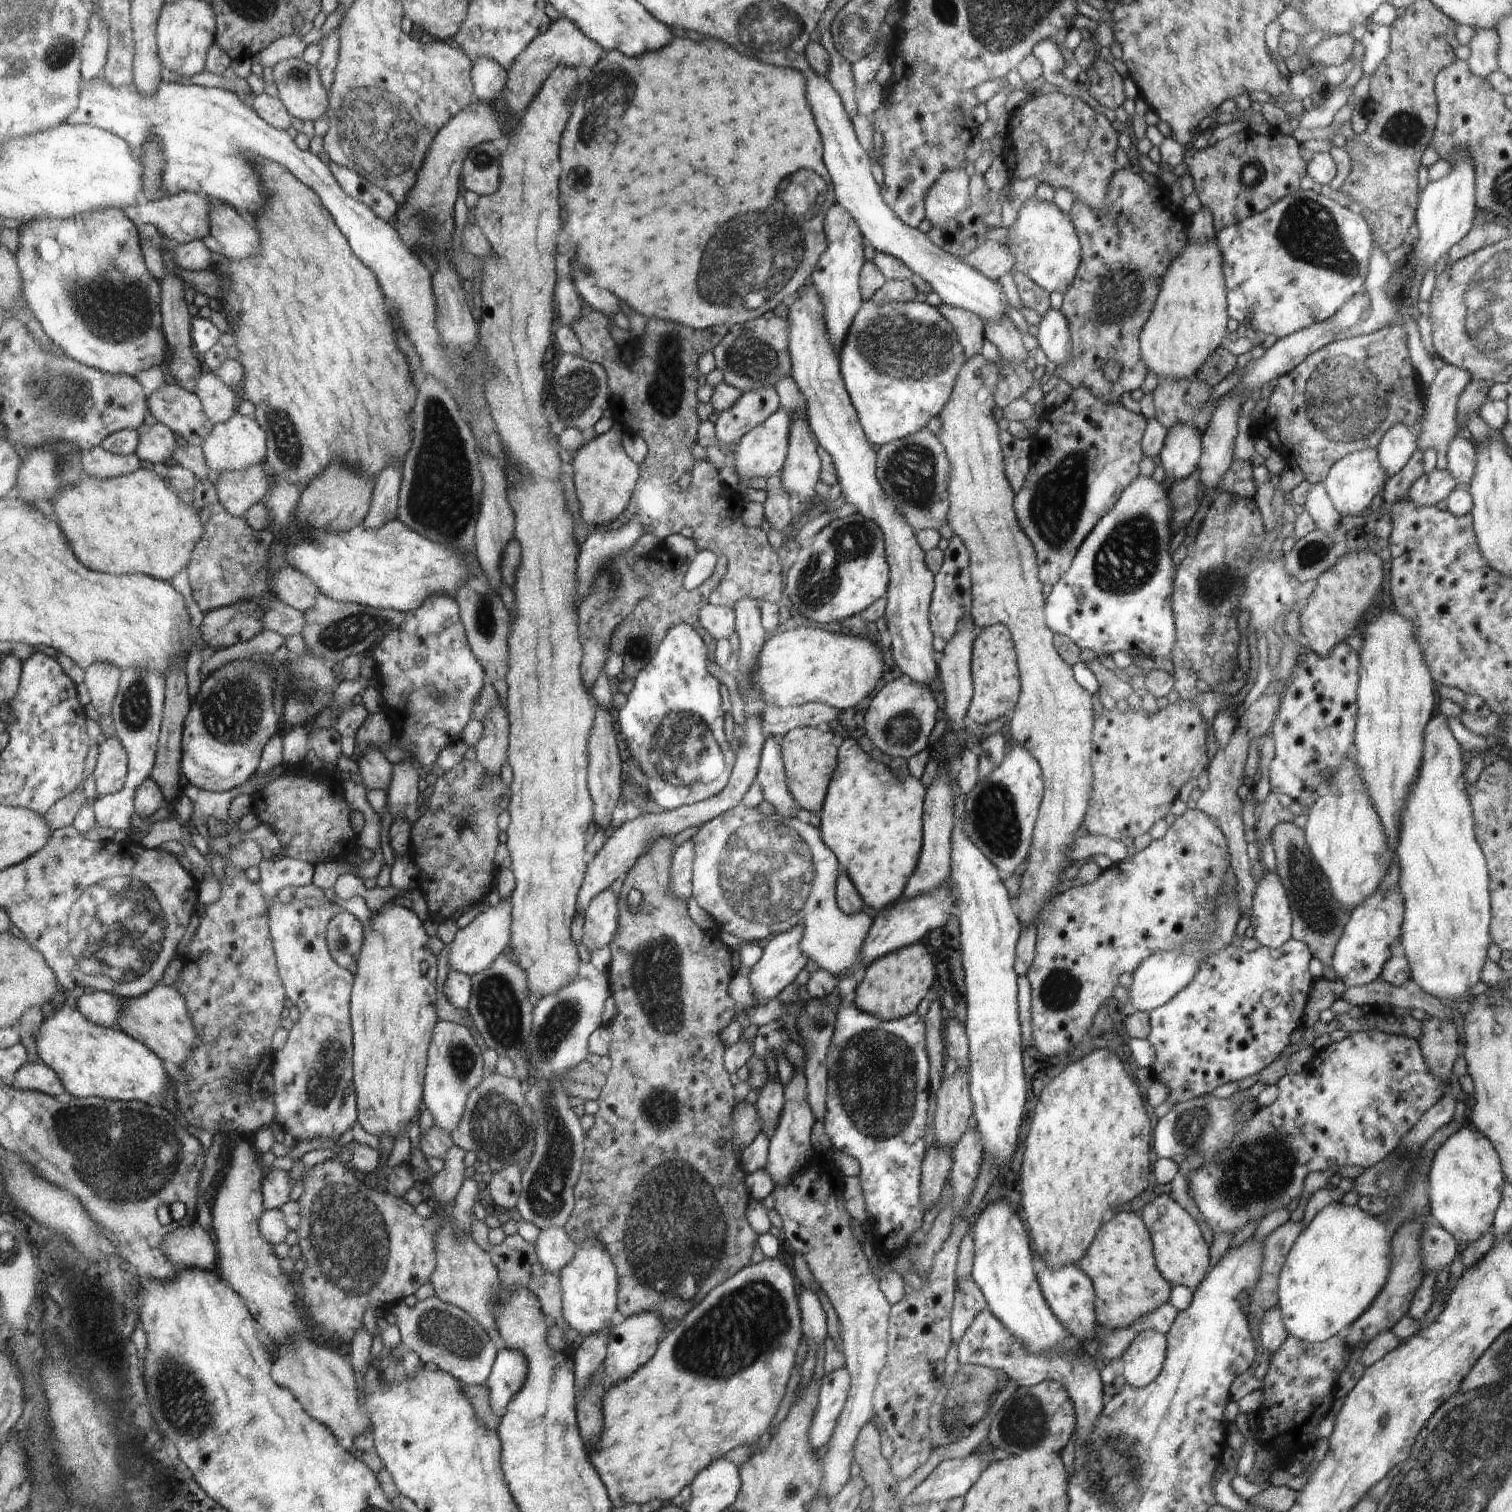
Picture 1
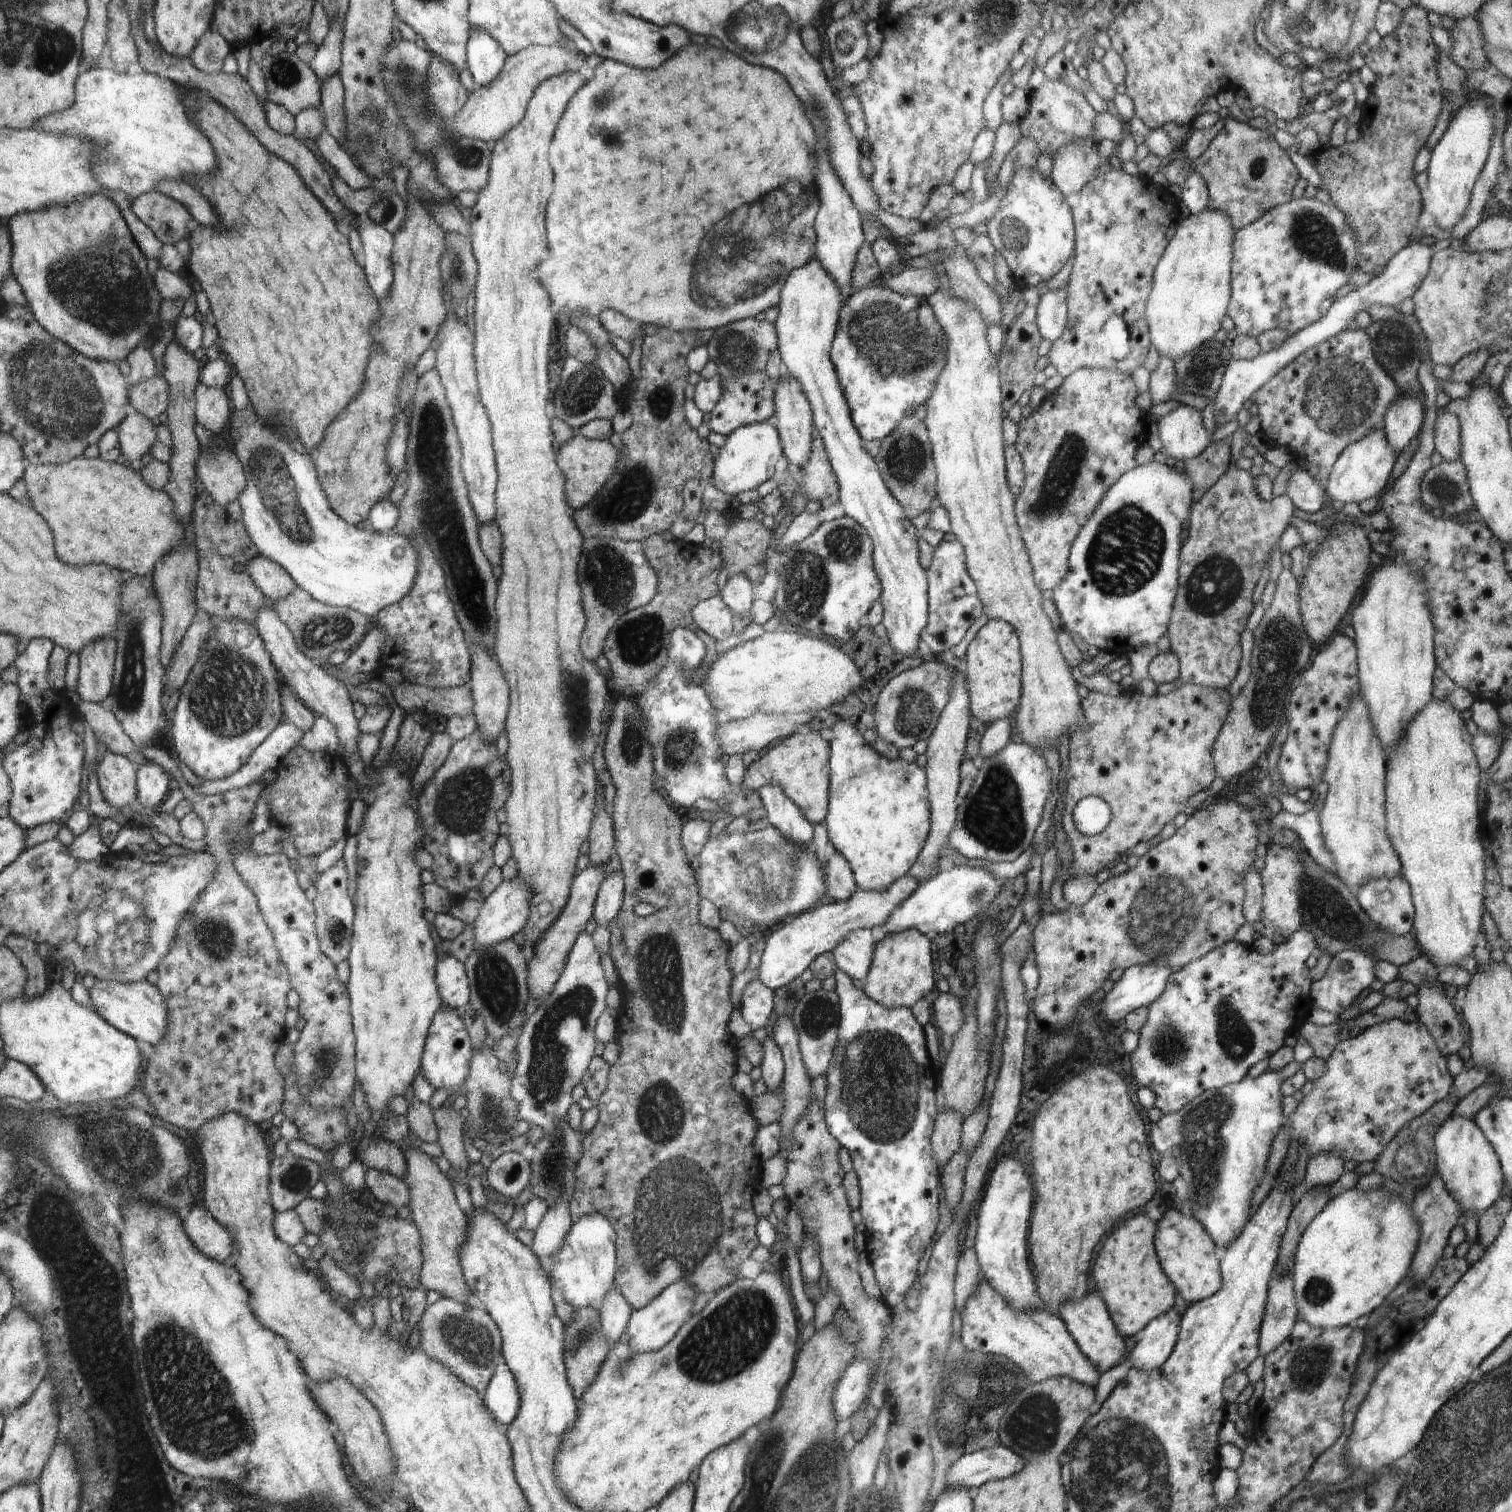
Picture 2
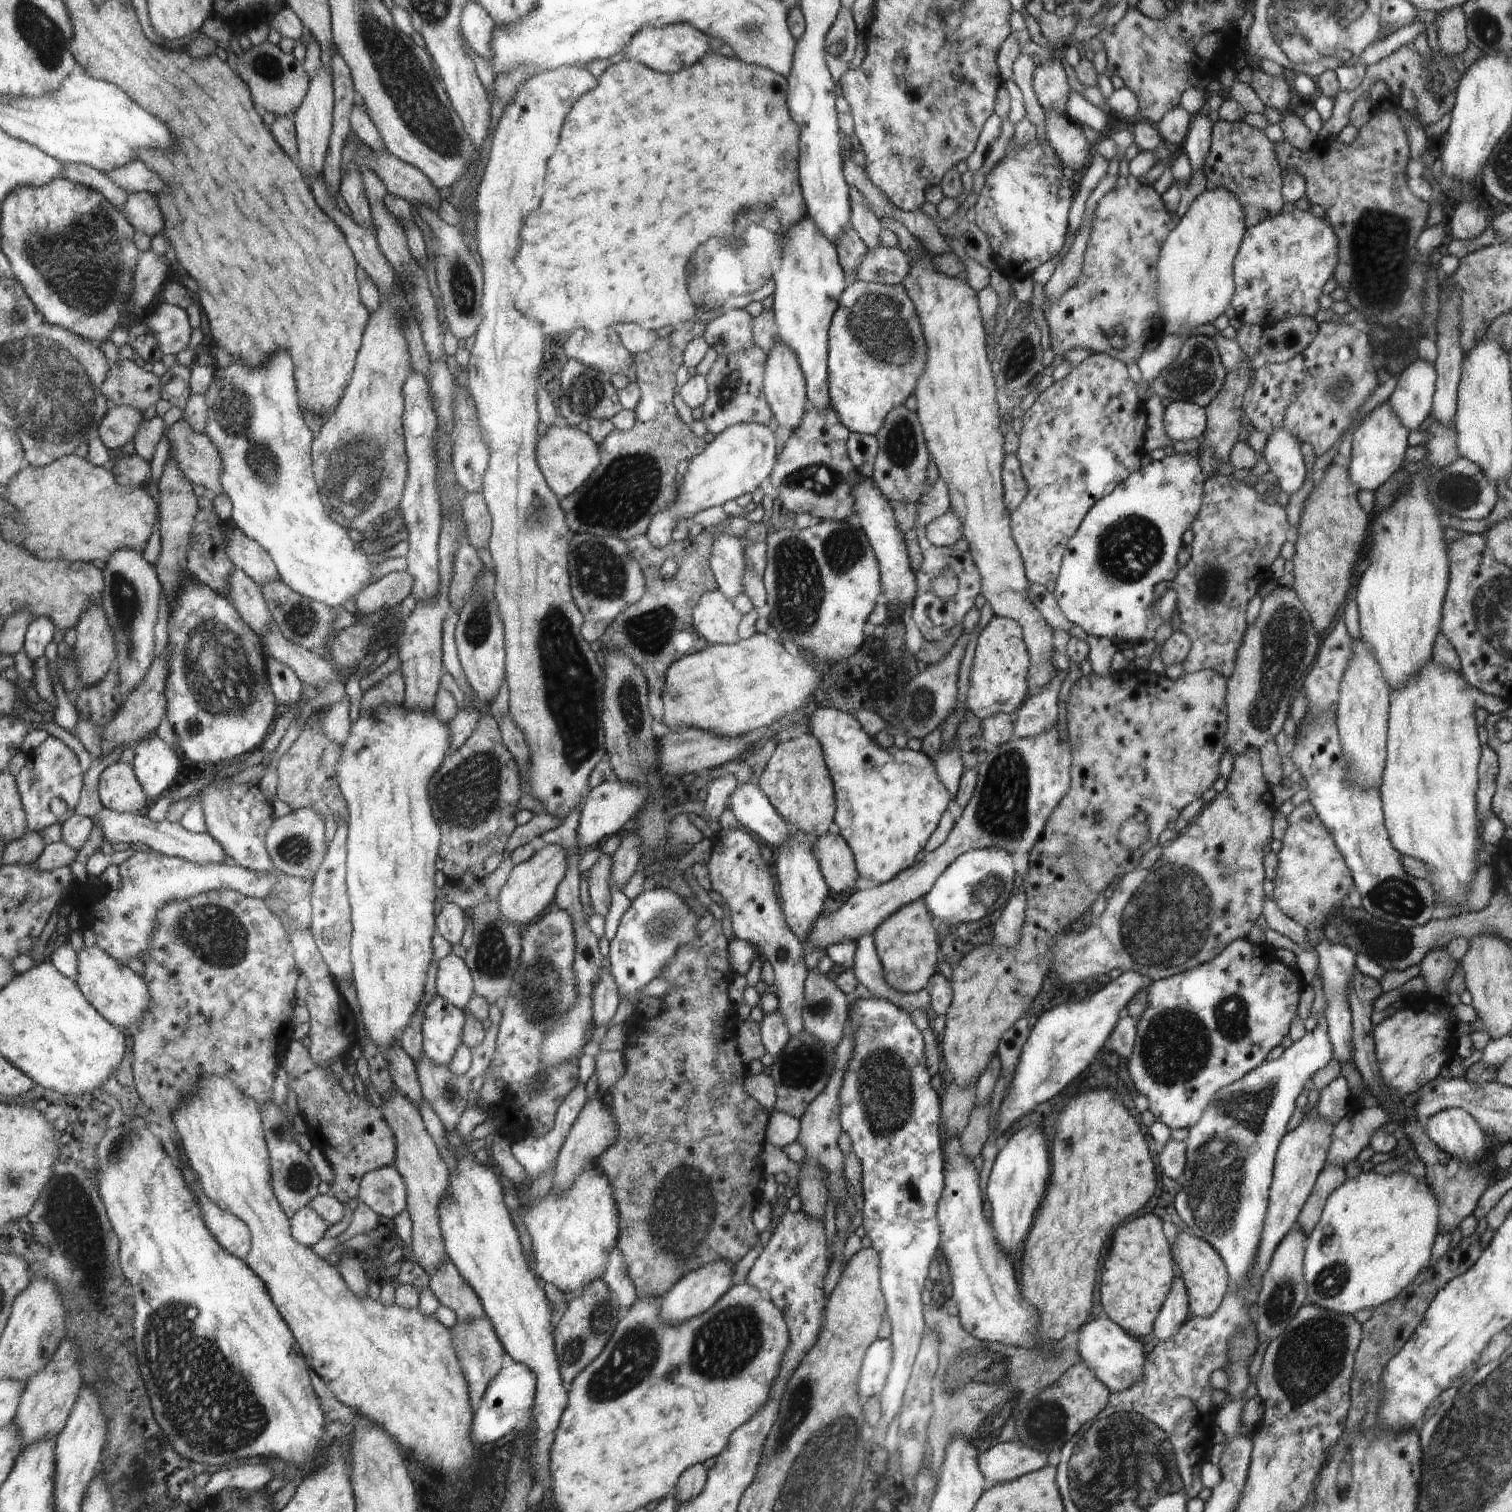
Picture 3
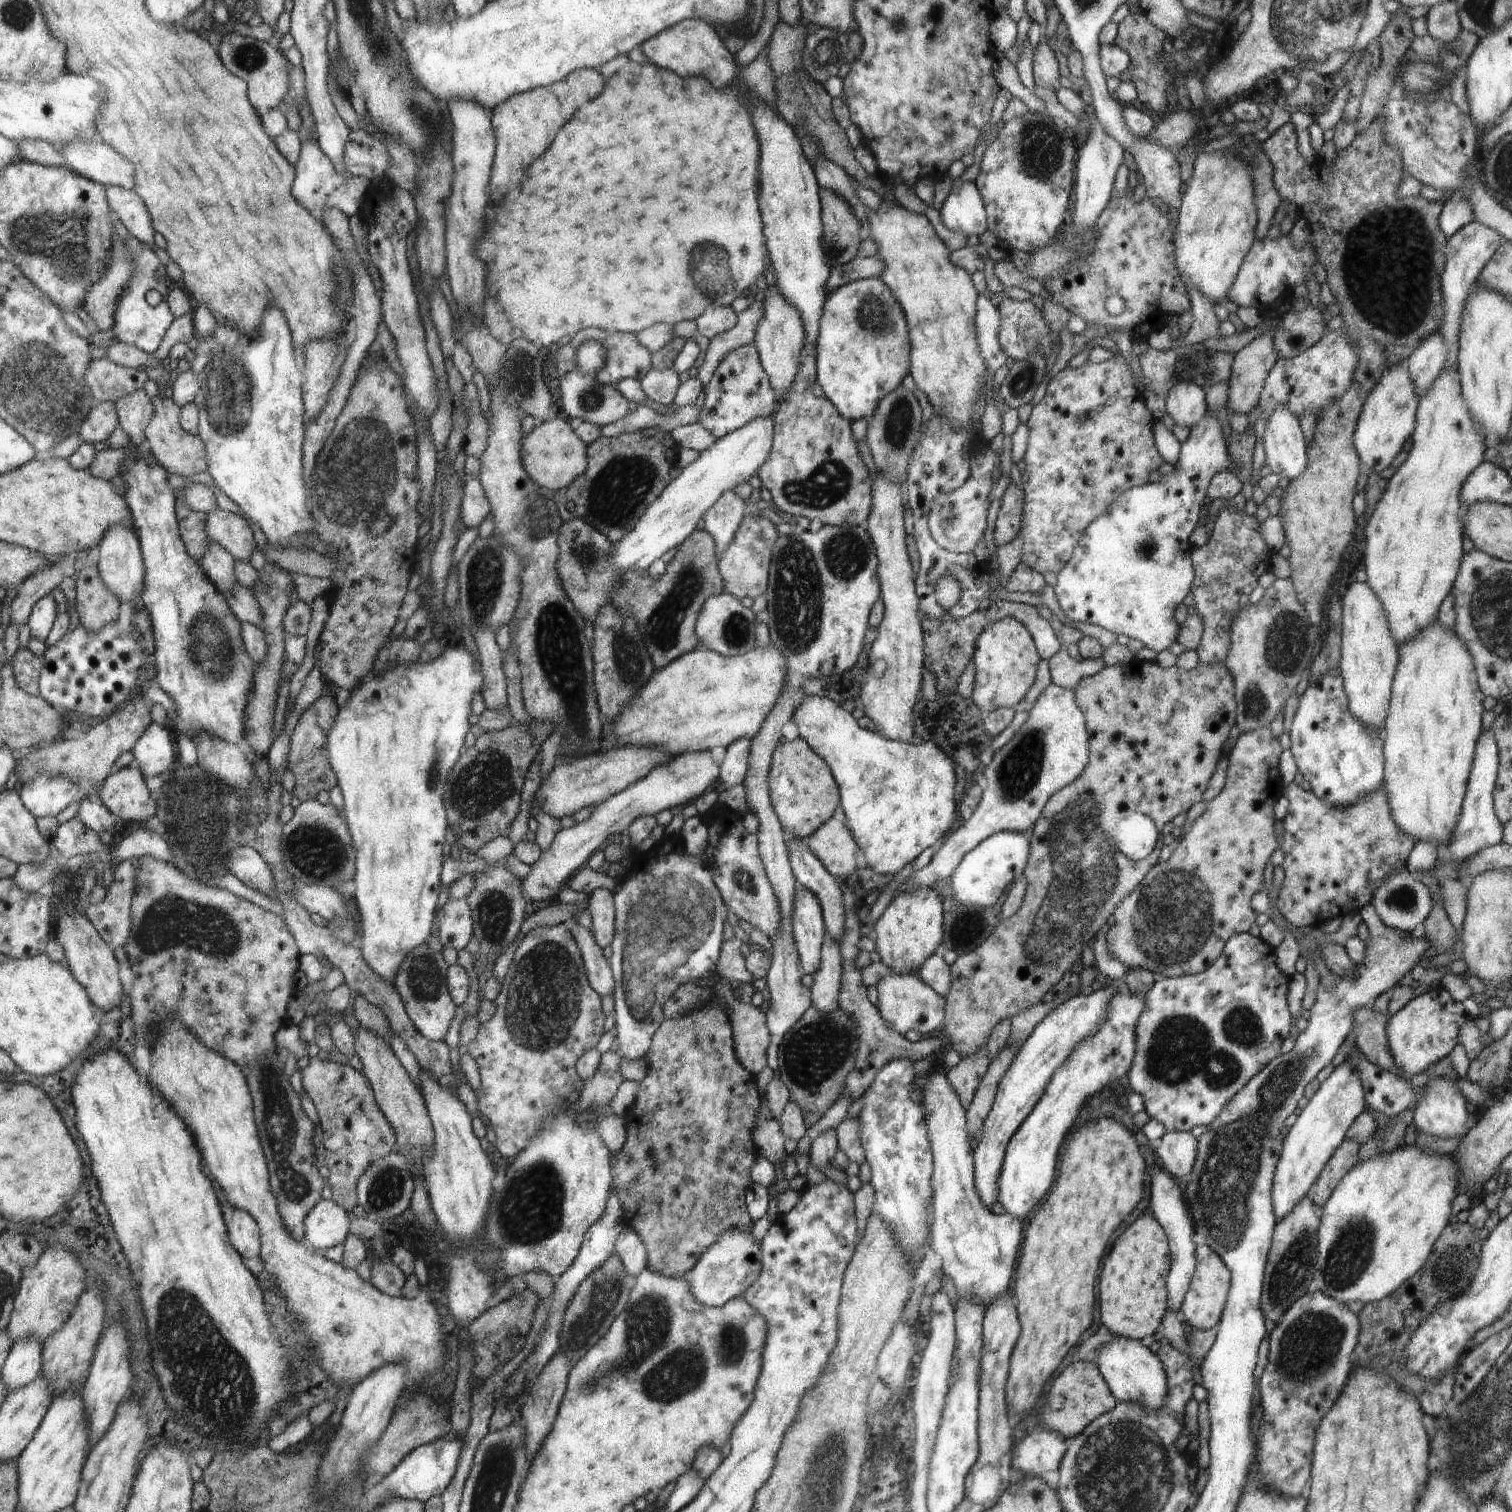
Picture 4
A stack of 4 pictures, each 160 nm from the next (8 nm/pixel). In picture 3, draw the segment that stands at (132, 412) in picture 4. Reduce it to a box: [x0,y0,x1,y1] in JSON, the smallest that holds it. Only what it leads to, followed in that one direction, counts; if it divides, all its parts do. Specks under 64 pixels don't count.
[132,415,167,462]

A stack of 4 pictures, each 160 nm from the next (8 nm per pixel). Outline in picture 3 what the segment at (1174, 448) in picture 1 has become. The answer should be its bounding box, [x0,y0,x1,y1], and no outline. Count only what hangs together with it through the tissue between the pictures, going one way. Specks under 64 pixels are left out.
[1163,401,1207,442]

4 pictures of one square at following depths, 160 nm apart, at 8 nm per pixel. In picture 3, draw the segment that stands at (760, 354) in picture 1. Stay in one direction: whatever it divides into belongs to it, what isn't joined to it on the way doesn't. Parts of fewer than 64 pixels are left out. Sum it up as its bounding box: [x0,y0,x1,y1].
[704,309,753,357]

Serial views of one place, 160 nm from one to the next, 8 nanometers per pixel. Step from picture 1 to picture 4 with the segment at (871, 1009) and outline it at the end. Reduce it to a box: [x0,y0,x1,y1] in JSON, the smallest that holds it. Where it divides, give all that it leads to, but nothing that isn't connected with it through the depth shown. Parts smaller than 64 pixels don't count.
[875,887,942,976]

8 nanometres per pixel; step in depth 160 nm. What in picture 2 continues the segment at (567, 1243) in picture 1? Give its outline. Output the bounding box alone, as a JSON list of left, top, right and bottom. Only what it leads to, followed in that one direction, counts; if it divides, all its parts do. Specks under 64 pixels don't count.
[532,1201,572,1258]

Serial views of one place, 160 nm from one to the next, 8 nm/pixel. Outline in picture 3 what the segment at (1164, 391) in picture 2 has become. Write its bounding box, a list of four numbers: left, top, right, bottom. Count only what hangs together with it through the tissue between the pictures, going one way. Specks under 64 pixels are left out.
[1136,334,1184,386]

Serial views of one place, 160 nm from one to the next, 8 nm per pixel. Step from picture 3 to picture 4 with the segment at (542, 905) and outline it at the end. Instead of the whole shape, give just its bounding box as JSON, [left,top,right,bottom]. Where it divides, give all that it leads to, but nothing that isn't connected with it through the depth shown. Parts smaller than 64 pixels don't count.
[522,752,718,909]

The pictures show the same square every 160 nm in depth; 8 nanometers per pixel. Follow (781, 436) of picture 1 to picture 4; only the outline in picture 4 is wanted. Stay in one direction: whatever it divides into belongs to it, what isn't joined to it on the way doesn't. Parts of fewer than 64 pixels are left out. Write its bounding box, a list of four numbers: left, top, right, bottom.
[610,416,776,574]

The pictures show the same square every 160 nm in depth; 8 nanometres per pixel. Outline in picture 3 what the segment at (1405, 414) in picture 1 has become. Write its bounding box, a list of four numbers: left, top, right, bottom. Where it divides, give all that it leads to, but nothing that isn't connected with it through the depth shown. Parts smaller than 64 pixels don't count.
[1244,322,1380,456]

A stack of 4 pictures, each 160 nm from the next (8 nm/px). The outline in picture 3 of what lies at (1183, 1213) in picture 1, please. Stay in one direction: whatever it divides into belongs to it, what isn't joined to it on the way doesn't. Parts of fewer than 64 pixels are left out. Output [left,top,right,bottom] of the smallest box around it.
[1171,1229,1229,1317]

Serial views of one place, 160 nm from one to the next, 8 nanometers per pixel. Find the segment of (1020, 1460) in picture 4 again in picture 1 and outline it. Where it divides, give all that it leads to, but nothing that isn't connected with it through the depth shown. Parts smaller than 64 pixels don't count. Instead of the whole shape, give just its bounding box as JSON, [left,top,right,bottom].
[902,1446,1002,1505]

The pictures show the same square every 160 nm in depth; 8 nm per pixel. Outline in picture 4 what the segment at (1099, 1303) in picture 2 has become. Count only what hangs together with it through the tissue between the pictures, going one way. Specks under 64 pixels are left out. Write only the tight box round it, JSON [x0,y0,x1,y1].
[1096,1335,1168,1412]

